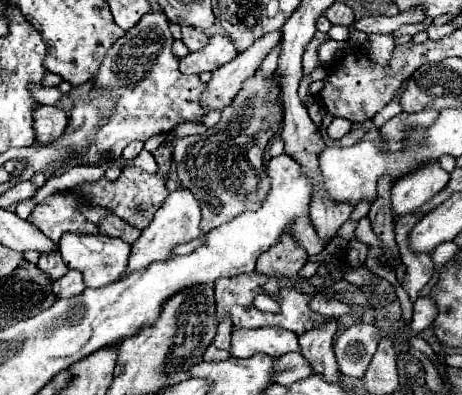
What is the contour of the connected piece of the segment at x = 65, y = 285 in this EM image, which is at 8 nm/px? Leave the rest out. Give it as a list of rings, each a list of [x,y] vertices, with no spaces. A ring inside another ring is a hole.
[[[70,270],[66,276],[62,276],[58,282],[52,284],[52,292],[58,300],[78,296],[82,290],[84,290],[84,282],[82,282],[82,274],[78,270]]]

